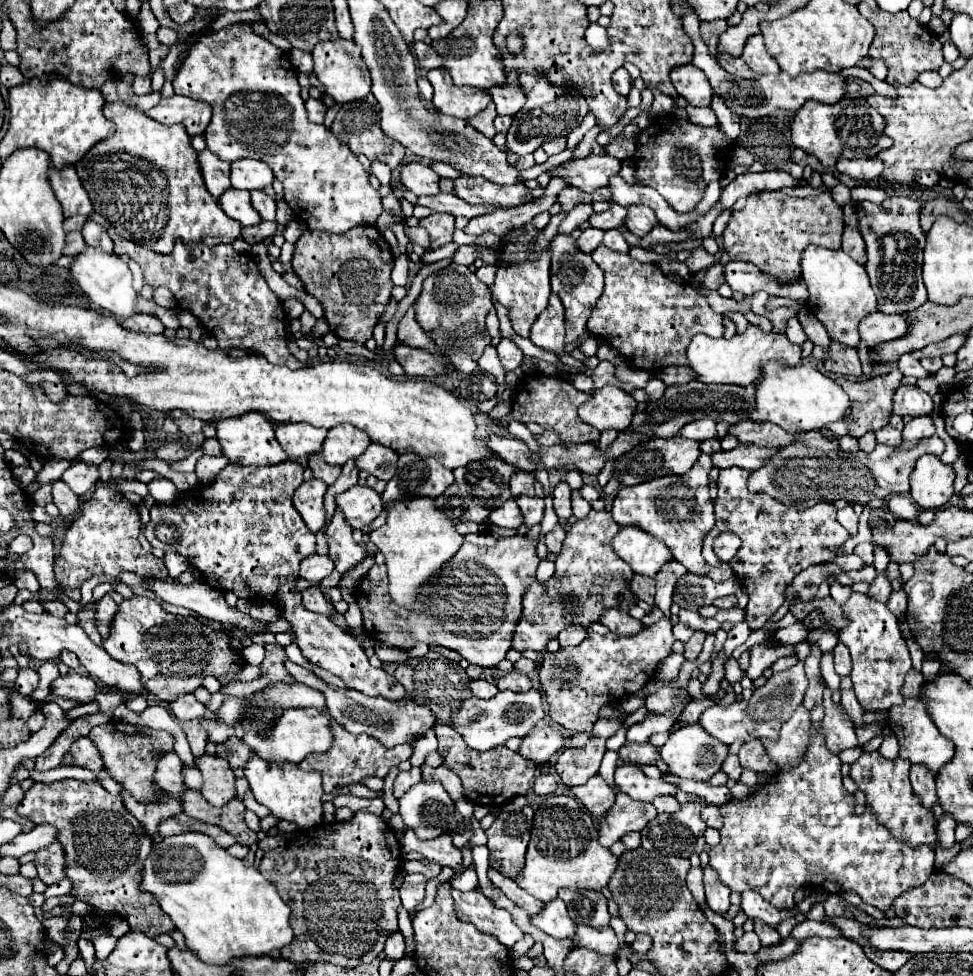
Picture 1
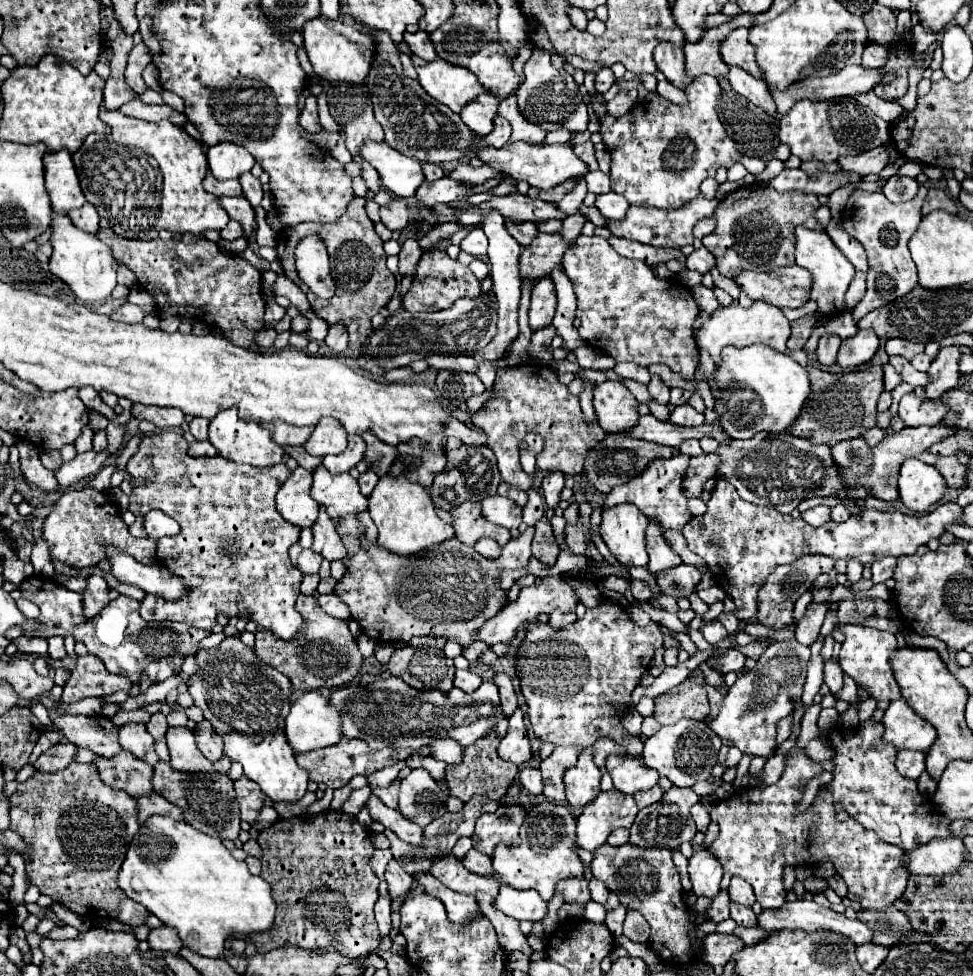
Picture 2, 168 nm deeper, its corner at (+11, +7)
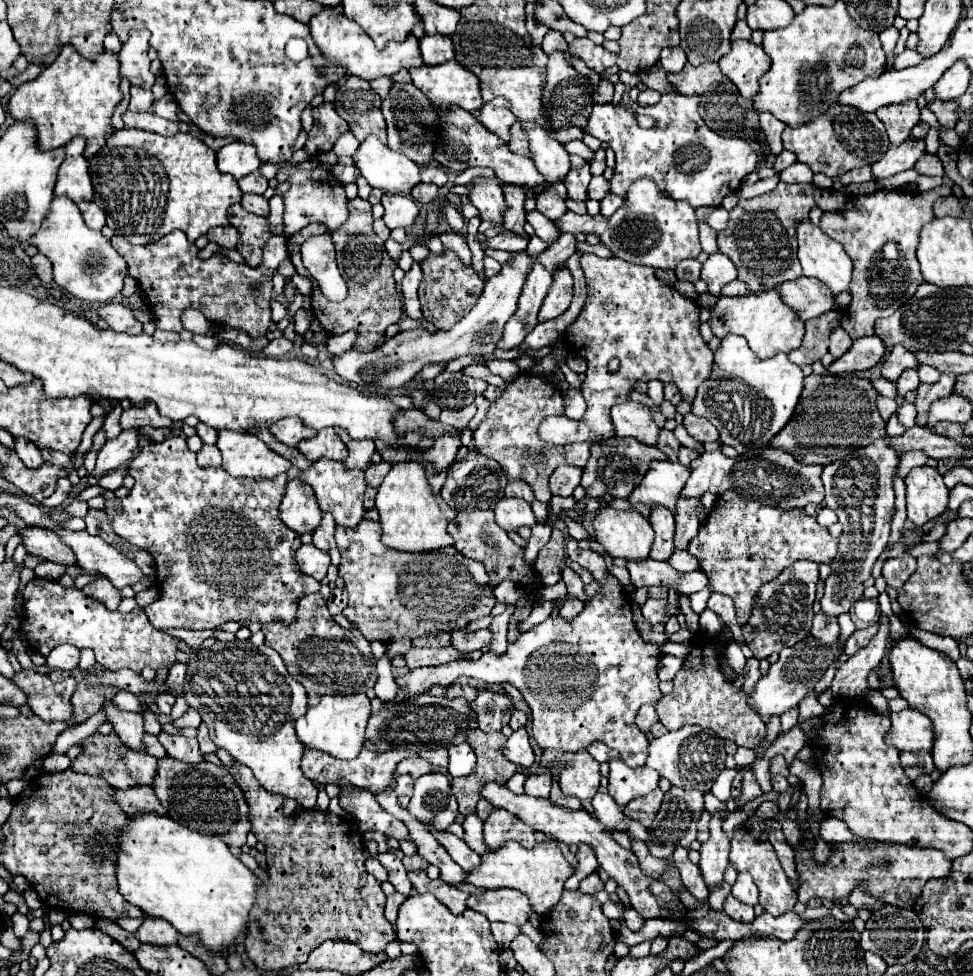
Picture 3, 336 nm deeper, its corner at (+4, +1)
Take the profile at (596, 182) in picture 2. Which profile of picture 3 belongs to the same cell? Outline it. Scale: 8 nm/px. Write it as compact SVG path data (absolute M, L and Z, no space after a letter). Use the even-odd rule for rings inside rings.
M601 175L601 177L593 177L589 183L589 199L597 199L601 201L603 197L607 197L609 193L609 181Z

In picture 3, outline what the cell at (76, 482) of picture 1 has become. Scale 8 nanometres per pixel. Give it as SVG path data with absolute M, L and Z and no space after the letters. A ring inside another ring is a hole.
M127 429L119 437L107 441L103 445L103 449L99 451L95 469L87 477L101 477L101 475L105 475L105 471L117 469L119 465L123 465L125 461L131 459L137 445L139 445L137 429Z

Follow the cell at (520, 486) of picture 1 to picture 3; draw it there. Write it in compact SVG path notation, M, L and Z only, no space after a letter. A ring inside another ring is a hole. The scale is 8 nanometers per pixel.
M519 375L511 381L501 397L493 401L487 411L487 417L481 421L477 431L473 433L475 449L495 459L509 481L525 481L533 487L535 499L547 503L549 501L549 477L559 465L575 465L583 469L587 465L593 443L601 440L571 443L571 445L547 445L547 441L539 439L539 425L549 415L563 415L565 401L551 383L543 377L535 375Z

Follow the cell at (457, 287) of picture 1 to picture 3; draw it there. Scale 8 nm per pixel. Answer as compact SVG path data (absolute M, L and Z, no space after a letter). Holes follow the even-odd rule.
M445 249L445 255L431 253L425 261L421 261L421 269L423 279L419 285L419 301L423 317L437 329L451 329L451 325L455 325L463 317L463 313L467 313L475 305L475 301L483 293L485 281L479 279L473 267L465 267L449 249Z

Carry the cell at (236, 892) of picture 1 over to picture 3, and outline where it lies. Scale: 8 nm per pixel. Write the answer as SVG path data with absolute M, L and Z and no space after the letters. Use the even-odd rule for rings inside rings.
M143 813L129 821L123 829L121 851L117 853L117 883L121 895L143 909L149 917L161 917L169 921L181 935L199 937L199 943L213 953L221 953L233 945L239 935L247 933L249 913L257 901L259 879L251 869L237 859L219 837L205 837L191 831L171 817Z

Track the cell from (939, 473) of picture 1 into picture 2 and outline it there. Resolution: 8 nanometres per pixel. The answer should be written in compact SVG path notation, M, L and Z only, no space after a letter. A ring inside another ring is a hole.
M906 459L900 467L898 493L902 503L914 511L922 513L936 505L946 491L946 481L940 471L918 459Z

